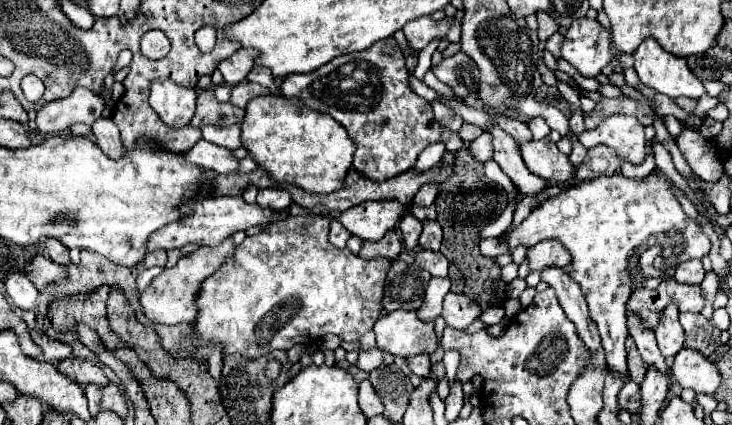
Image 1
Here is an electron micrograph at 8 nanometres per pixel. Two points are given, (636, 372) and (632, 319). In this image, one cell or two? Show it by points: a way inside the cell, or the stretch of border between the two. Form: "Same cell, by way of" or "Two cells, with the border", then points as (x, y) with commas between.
Two cells, with the border (629, 336), (635, 341), (635, 346), (638, 348), (639, 354), (642, 356), (642, 359), (649, 366)

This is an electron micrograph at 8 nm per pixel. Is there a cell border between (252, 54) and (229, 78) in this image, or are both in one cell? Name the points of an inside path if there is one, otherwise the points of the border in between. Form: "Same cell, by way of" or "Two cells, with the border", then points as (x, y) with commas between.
Same cell, by way of (244, 70)

